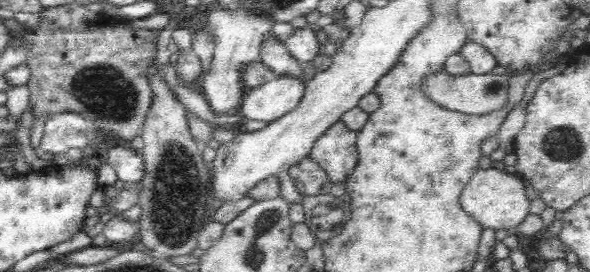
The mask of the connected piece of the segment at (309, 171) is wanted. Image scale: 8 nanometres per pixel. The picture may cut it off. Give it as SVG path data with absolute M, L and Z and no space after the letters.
M310 157L301 159L297 165L289 169L287 174L291 176L301 196L330 193L333 184L327 173Z

